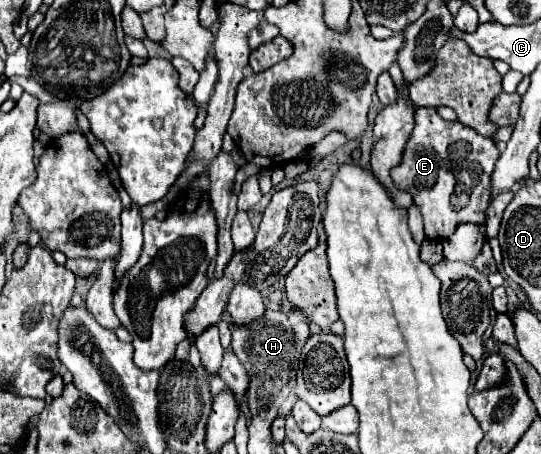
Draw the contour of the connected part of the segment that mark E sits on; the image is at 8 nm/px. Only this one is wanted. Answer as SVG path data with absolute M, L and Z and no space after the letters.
M418 108L416 126L406 142L402 160L392 168L392 182L398 190L412 194L424 216L426 236L444 240L460 222L484 222L484 212L490 204L490 174L498 156L500 152L490 138L440 118L436 108Z

